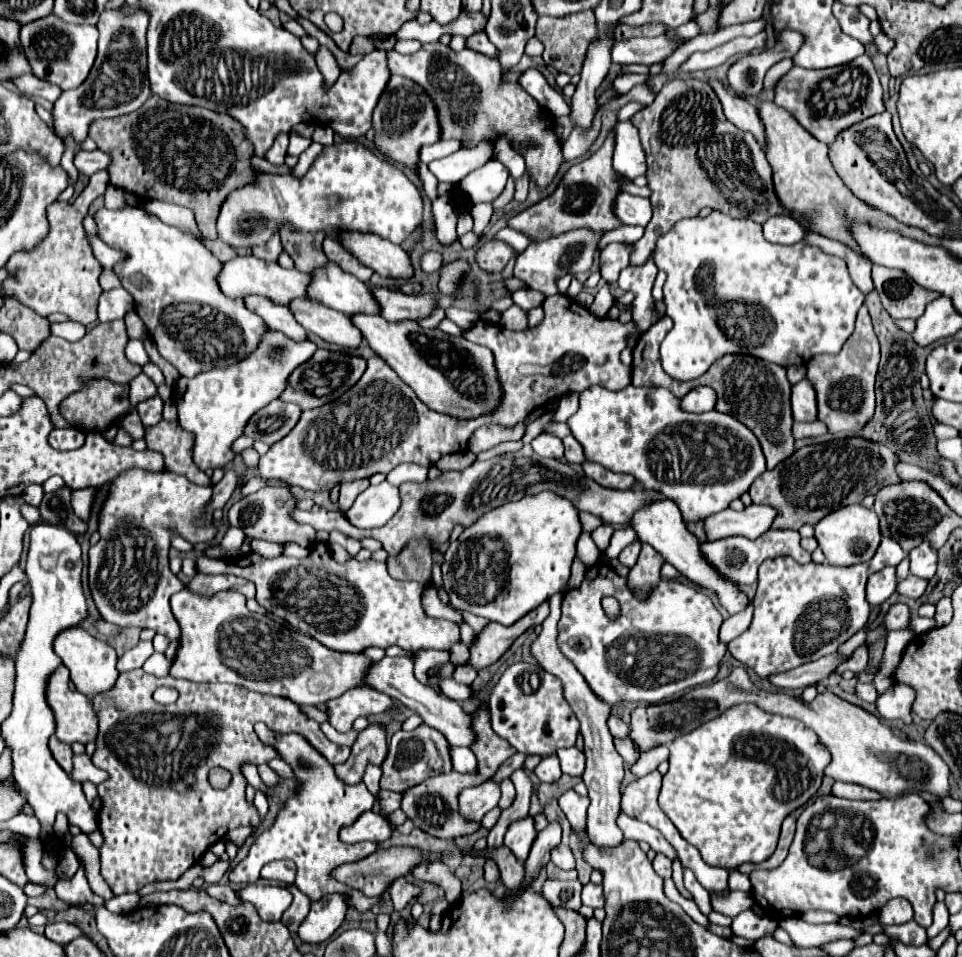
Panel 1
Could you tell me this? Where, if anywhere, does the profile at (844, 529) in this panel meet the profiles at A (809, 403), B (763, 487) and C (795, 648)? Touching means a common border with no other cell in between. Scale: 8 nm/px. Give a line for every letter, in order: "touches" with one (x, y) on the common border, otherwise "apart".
A: apart
B: touches (835, 510)
C: touches (846, 565)

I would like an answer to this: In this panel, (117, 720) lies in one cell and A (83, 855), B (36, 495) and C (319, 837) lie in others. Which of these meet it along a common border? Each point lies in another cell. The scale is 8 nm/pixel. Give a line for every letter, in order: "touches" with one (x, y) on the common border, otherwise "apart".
A: touches (101, 874)
B: apart
C: touches (287, 733)

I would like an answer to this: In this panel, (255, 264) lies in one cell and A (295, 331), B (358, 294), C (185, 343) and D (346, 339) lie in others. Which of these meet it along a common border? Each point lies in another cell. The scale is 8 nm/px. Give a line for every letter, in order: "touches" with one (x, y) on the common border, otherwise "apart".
A: touches (267, 297)
B: touches (308, 286)
C: touches (221, 290)
D: touches (297, 298)

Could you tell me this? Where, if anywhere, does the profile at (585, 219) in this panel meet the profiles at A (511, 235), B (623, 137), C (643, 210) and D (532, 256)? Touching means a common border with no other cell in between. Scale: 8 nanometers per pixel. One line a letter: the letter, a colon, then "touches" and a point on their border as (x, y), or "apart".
A: touches (522, 232)
B: touches (612, 158)
C: touches (615, 212)
D: touches (570, 231)

